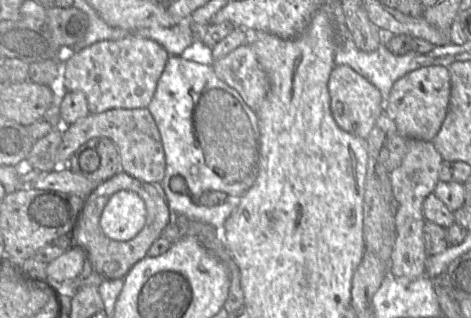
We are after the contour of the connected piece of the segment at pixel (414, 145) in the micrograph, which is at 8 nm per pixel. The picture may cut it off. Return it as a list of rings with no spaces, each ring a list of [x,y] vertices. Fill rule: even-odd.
[[[407,139],[407,152],[401,164],[390,172],[390,181],[394,197],[397,201],[395,225],[397,237],[391,256],[390,274],[397,278],[416,279],[427,273],[427,254],[424,241],[423,214],[425,198],[434,193],[439,182],[439,171],[443,158],[431,141]]]

